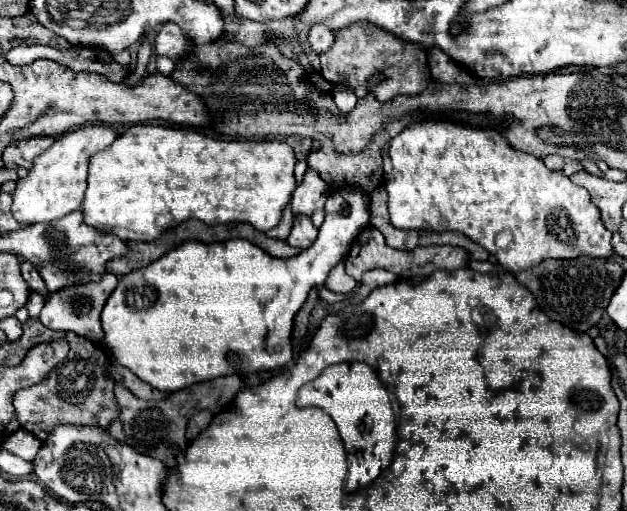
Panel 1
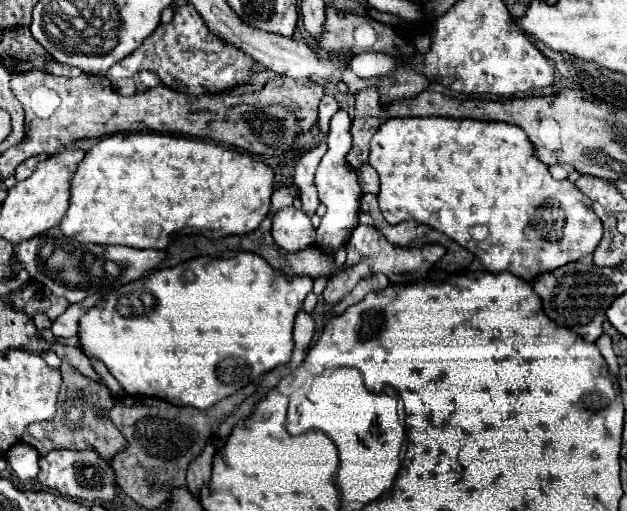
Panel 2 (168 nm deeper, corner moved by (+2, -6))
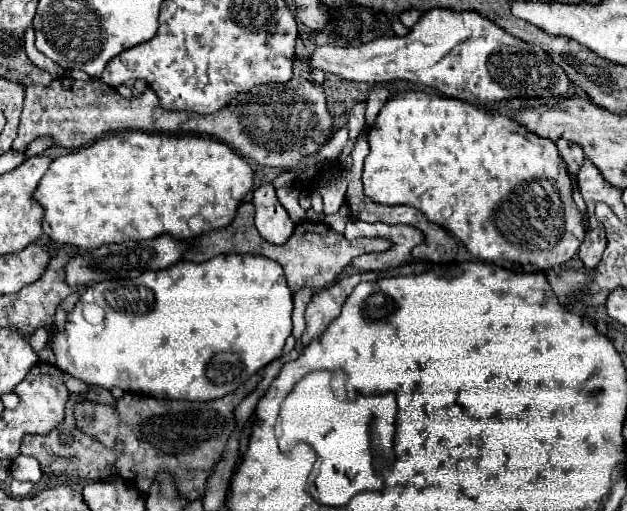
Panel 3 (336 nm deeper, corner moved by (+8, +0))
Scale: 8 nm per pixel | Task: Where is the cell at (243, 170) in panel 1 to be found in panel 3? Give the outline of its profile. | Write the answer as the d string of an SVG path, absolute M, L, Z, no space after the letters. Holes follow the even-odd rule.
M118 130L94 140L90 146L54 158L52 168L48 168L48 174L44 174L40 180L34 198L46 210L42 228L52 242L74 244L78 248L96 248L102 244L120 244L124 240L150 240L162 234L188 240L194 238L196 232L201 233L203 225L204 232L222 230L232 224L240 202L252 188L252 168L224 142L202 136L168 136L146 134L140 130Z

